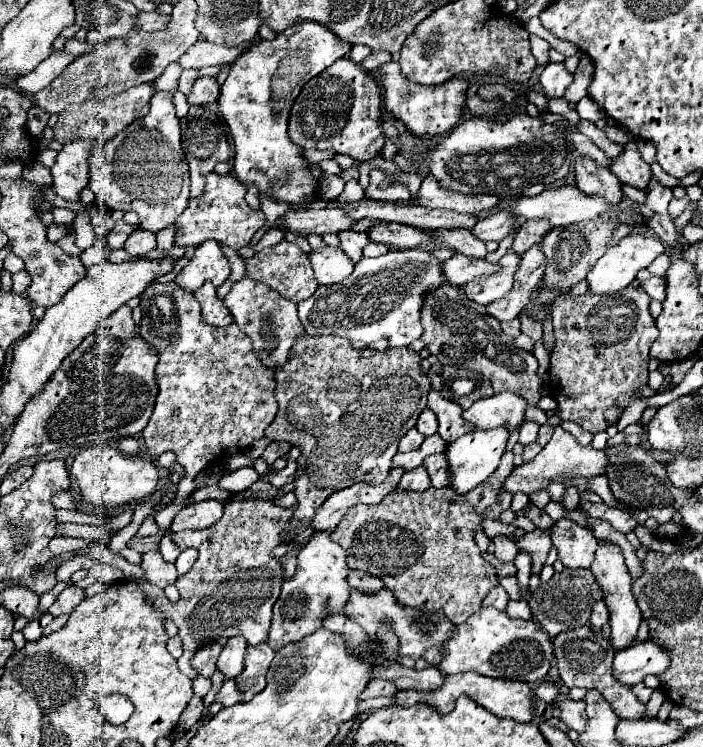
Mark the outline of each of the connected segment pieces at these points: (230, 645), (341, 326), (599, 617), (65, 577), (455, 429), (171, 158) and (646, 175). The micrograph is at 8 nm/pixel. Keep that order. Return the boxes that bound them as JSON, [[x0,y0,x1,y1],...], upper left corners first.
[[217,635,247,679],[297,249,447,347],[591,601,609,629],[56,556,94,583],[427,389,475,443],[89,91,189,235],[609,141,651,189]]

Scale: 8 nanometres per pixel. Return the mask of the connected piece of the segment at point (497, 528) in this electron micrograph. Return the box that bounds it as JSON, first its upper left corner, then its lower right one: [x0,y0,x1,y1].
[485,519,516,537]

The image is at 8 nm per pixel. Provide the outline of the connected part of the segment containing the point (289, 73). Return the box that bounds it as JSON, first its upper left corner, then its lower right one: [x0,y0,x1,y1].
[217,21,351,209]

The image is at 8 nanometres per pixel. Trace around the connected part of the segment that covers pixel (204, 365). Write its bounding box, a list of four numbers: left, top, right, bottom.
[139,283,277,529]

